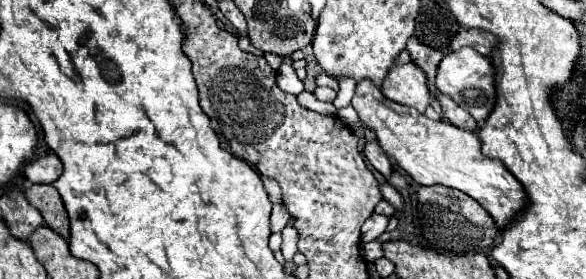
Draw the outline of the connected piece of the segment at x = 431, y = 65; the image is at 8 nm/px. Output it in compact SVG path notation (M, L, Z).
M412 35L406 43L406 49L410 51L410 57L416 65L420 65L424 69L424 73L428 75L428 87L430 87L430 93L436 95L436 89L434 89L434 77L436 77L436 69L438 69L438 63L442 61L444 53L442 51L436 51L428 45L424 45L422 41L418 41L416 35Z

